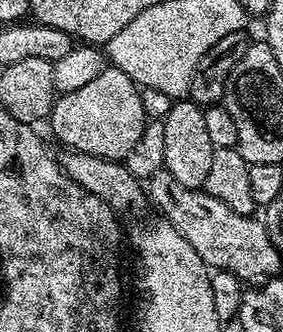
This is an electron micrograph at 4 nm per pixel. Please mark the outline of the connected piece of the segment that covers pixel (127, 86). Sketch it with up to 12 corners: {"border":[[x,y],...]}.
{"border":[[106,67],[62,93],[66,150],[121,161],[147,124],[141,89]]}

